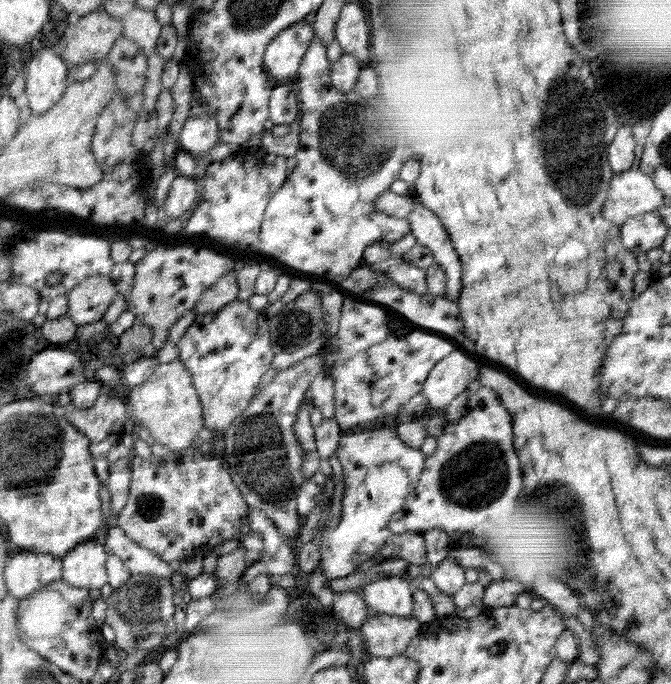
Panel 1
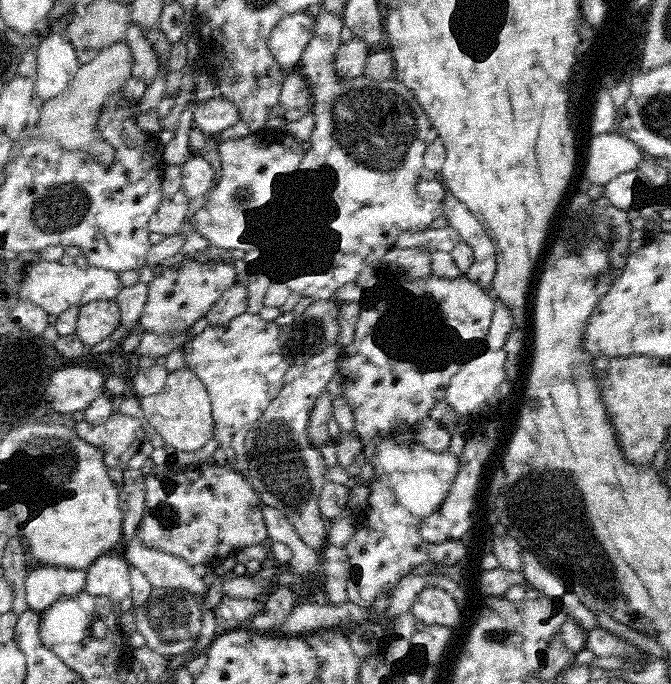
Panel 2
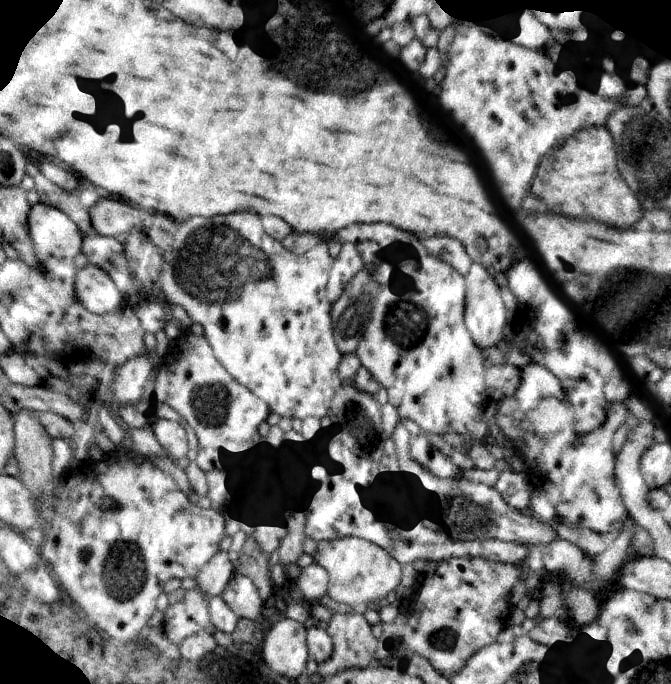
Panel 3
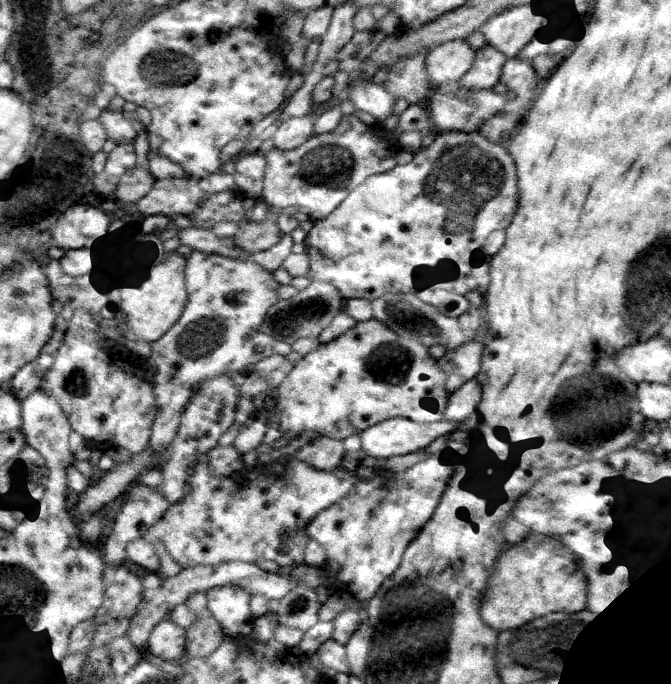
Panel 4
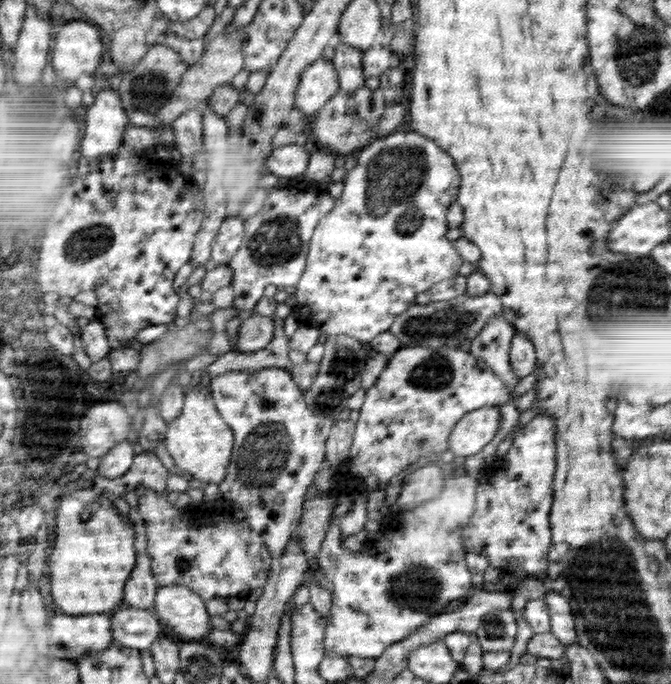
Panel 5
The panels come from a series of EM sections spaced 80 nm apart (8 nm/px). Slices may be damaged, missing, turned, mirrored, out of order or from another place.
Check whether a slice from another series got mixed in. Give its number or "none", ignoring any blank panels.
none

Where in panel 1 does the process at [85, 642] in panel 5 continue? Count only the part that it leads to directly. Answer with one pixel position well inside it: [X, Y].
[27, 573]

